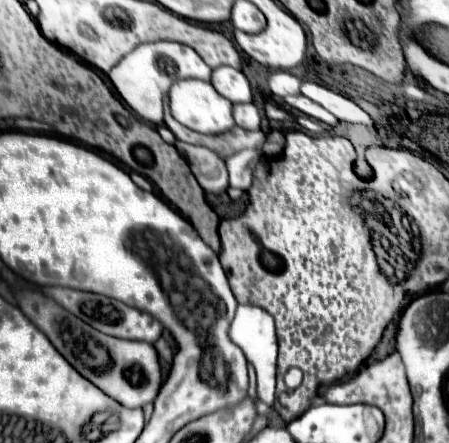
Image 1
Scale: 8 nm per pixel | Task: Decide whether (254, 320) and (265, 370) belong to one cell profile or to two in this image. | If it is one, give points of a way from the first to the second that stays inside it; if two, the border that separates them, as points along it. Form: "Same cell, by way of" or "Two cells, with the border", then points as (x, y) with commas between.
Same cell, by way of (259, 345)

